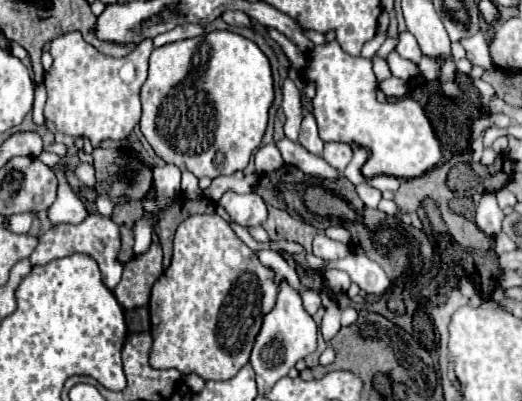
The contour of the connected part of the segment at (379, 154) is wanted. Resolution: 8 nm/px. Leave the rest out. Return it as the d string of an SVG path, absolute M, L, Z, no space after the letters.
M338 42L320 44L314 50L306 52L304 56L306 56L304 80L316 86L316 96L312 98L312 106L314 106L312 114L316 118L320 138L324 142L344 142L344 144L356 144L356 146L366 148L370 152L366 164L362 166L362 174L366 178L380 176L380 174L388 174L396 178L416 178L440 162L442 158L440 142L434 136L434 130L418 102L414 102L412 98L402 98L402 100L380 104L376 100L376 78L374 78L372 64L368 58L362 58L362 56L354 58L346 54L338 46Z

